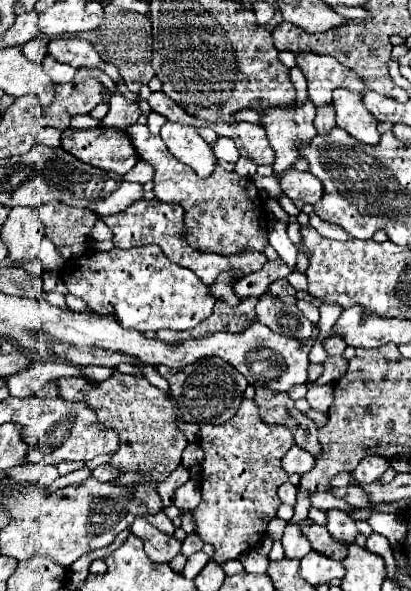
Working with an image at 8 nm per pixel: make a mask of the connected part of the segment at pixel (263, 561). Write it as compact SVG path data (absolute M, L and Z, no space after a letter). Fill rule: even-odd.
M253 549L253 551L247 551L247 553L241 555L239 559L241 559L245 571L249 571L249 573L263 573L263 575L267 573L269 559L267 559L265 555L259 555L255 549Z

